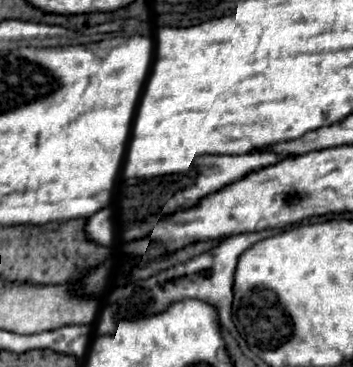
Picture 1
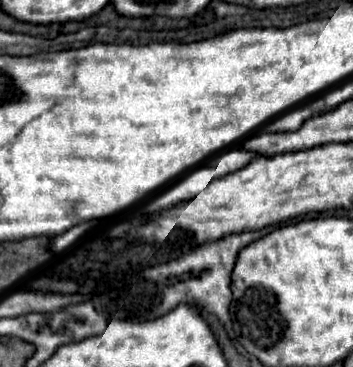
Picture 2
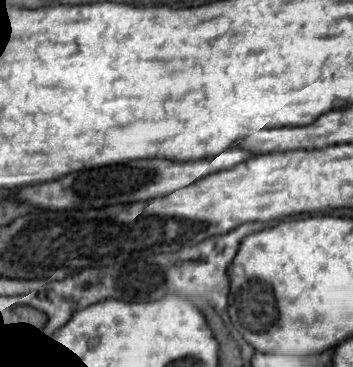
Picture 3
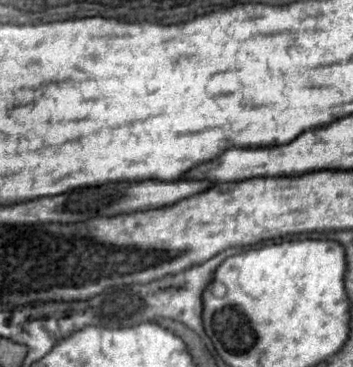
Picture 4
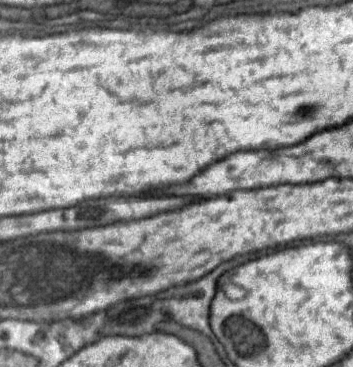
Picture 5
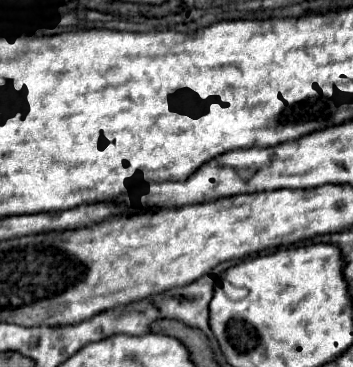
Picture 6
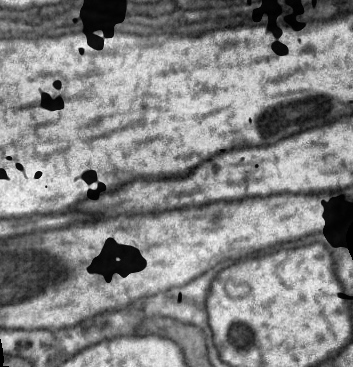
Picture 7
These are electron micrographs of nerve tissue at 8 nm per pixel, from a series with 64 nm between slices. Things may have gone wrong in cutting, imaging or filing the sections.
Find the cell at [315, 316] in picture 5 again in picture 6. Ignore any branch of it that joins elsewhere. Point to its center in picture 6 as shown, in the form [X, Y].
[283, 315]

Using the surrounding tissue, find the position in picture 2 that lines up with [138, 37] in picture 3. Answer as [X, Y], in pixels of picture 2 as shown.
[137, 79]

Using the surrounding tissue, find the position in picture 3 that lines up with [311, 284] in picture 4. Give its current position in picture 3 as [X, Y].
[330, 263]

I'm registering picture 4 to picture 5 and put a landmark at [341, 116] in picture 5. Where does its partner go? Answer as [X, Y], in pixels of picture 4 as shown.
[332, 113]

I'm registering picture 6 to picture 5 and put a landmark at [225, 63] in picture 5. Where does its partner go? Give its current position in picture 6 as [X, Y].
[225, 63]

